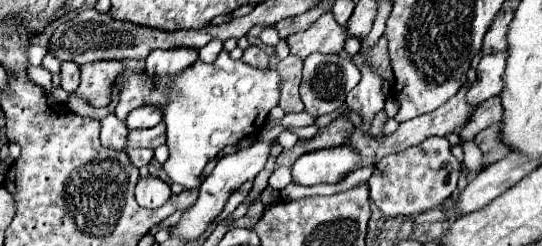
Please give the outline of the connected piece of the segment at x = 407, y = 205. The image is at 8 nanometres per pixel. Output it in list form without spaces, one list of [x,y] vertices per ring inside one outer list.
[[[431,136],[413,148],[385,156],[369,178],[369,192],[371,200],[385,216],[411,216],[435,208],[449,198],[457,188],[459,174],[461,162],[451,154],[451,144],[447,138]]]

